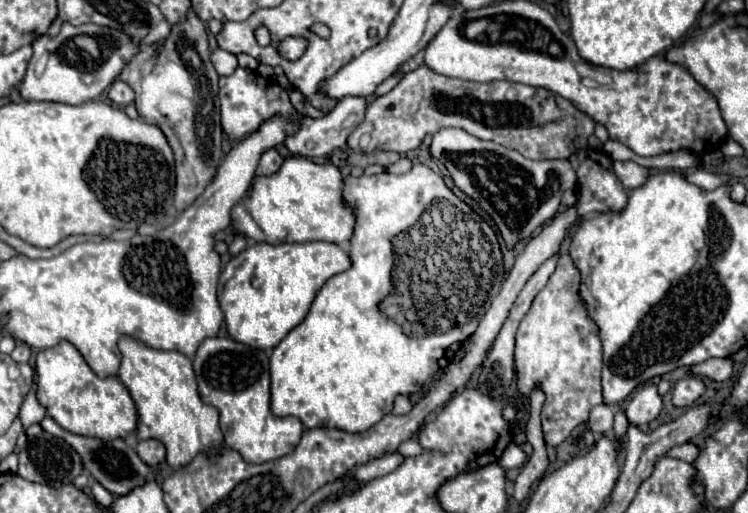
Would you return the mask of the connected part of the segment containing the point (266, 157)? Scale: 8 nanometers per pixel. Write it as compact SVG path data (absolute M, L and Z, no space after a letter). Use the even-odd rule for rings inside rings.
M274 148L266 150L258 162L256 176L272 176L280 170L280 166L282 166L282 156Z

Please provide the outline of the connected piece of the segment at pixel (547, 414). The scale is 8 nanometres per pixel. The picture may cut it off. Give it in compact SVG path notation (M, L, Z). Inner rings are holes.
M560 256L554 274L548 284L534 298L528 314L522 318L516 332L514 366L518 374L518 394L528 400L532 384L544 388L544 412L542 430L548 446L562 444L572 430L588 422L588 414L594 406L602 404L602 344L596 324L586 316L586 310L578 296L580 274L570 256Z

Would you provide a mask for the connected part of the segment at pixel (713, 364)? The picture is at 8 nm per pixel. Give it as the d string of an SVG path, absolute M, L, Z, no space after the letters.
M712 358L712 360L706 360L706 362L702 362L702 364L692 366L692 372L698 374L698 376L708 376L708 378L714 380L714 382L724 382L724 380L728 380L728 378L732 376L732 372L726 372L726 370L720 368L720 366L732 366L732 360L730 360L730 358L724 358L724 360Z

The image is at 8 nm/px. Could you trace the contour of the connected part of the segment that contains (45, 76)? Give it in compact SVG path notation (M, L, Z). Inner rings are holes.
M64 22L58 36L40 36L34 44L34 56L20 84L24 100L48 100L62 104L82 104L98 98L124 70L124 64L140 52L124 32L98 24L72 26ZM44 60L44 68L42 68Z

